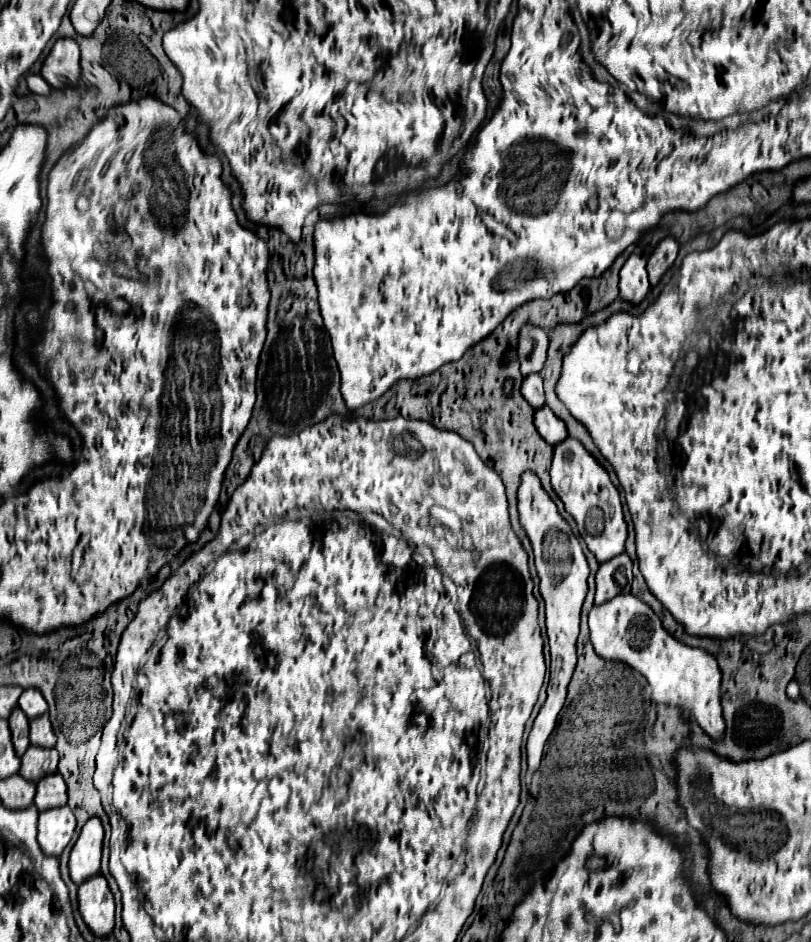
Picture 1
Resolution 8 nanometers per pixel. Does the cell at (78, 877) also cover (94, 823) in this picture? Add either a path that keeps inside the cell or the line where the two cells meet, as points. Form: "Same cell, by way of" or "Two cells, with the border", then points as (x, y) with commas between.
Same cell, by way of (85, 862)

